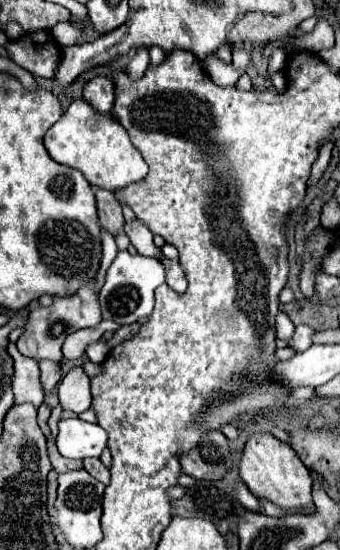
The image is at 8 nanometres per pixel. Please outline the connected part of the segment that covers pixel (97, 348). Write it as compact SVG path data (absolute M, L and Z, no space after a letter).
M104 340L90 344L86 350L86 356L90 358L90 362L96 362L96 364L102 364L102 360L106 360L106 354L108 354L108 348L106 348Z

